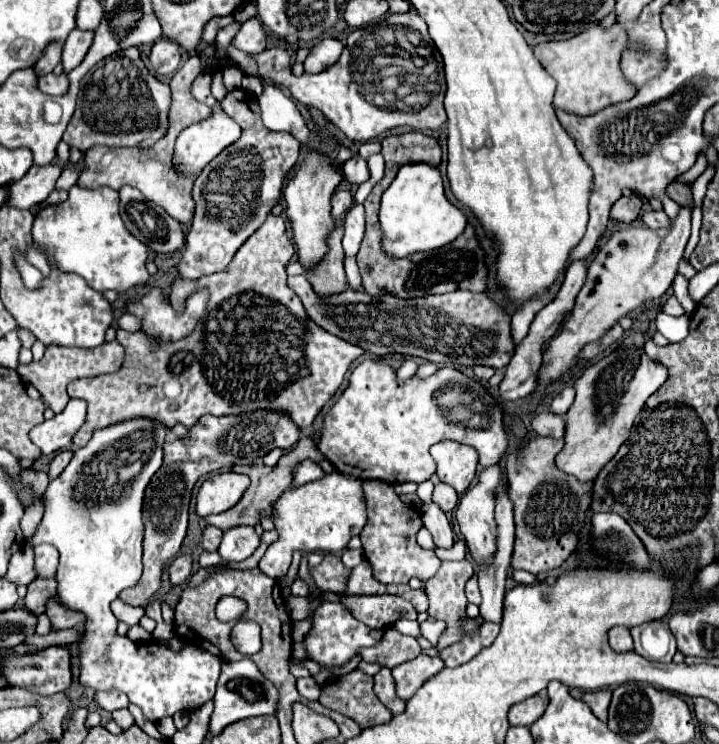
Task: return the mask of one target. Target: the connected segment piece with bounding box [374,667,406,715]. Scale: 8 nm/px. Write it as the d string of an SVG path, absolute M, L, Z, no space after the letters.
M386 667L380 669L380 671L374 675L374 693L378 695L378 699L380 699L386 707L390 707L390 711L392 711L394 715L402 713L402 709L406 707L406 703L396 697L396 693L394 693L394 677L392 677L390 669L386 669Z

